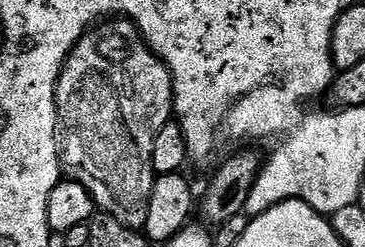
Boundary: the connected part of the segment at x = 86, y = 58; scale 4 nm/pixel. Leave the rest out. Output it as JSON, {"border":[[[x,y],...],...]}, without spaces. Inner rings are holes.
{"border":[[[112,17],[83,35],[71,50],[59,74],[55,104],[61,128],[62,174],[85,185],[102,214],[117,217],[126,227],[142,229],[145,217],[149,217],[149,197],[157,178],[153,169],[153,141],[157,141],[157,133],[173,119],[175,90],[170,69],[151,52],[130,19]]]}

